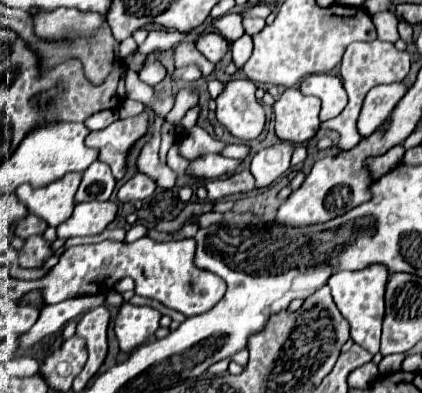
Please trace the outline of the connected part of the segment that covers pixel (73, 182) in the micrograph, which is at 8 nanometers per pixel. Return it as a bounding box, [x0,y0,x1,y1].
[17,174,81,226]

